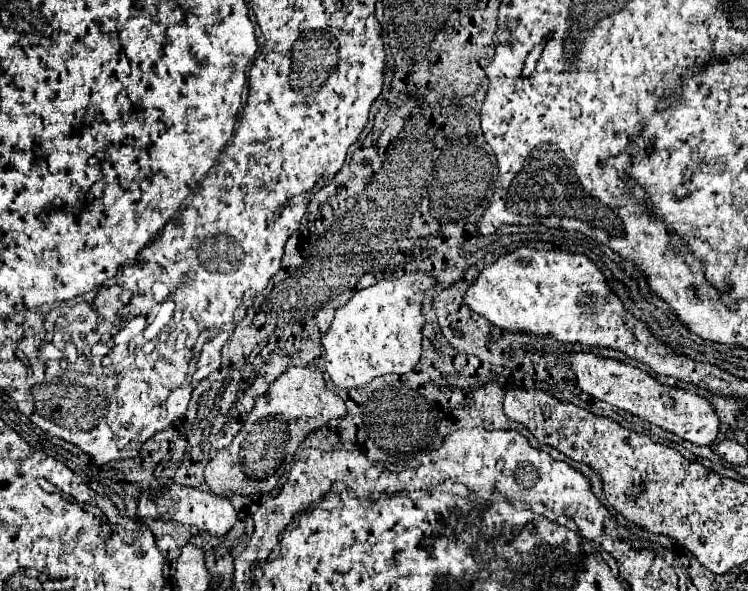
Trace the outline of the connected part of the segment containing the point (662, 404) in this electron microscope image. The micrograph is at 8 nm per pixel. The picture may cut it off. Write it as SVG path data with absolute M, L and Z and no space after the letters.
M563 351L563 353L559 353L559 361L565 363L569 369L573 369L573 373L577 375L579 387L585 393L589 393L601 401L607 401L633 415L639 415L641 419L651 421L657 427L671 431L697 445L709 445L717 439L719 417L717 417L713 405L709 403L709 399L705 399L697 393L685 391L681 387L663 385L657 379L653 379L649 373L641 371L639 367L627 365L617 359L601 357L601 355L595 355L589 351Z

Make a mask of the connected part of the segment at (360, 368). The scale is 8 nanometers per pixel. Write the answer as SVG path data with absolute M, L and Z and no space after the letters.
M405 273L401 279L383 279L361 289L347 305L335 311L335 319L323 337L329 379L339 389L361 387L373 377L387 373L409 373L421 355L421 293L433 285L429 275Z

